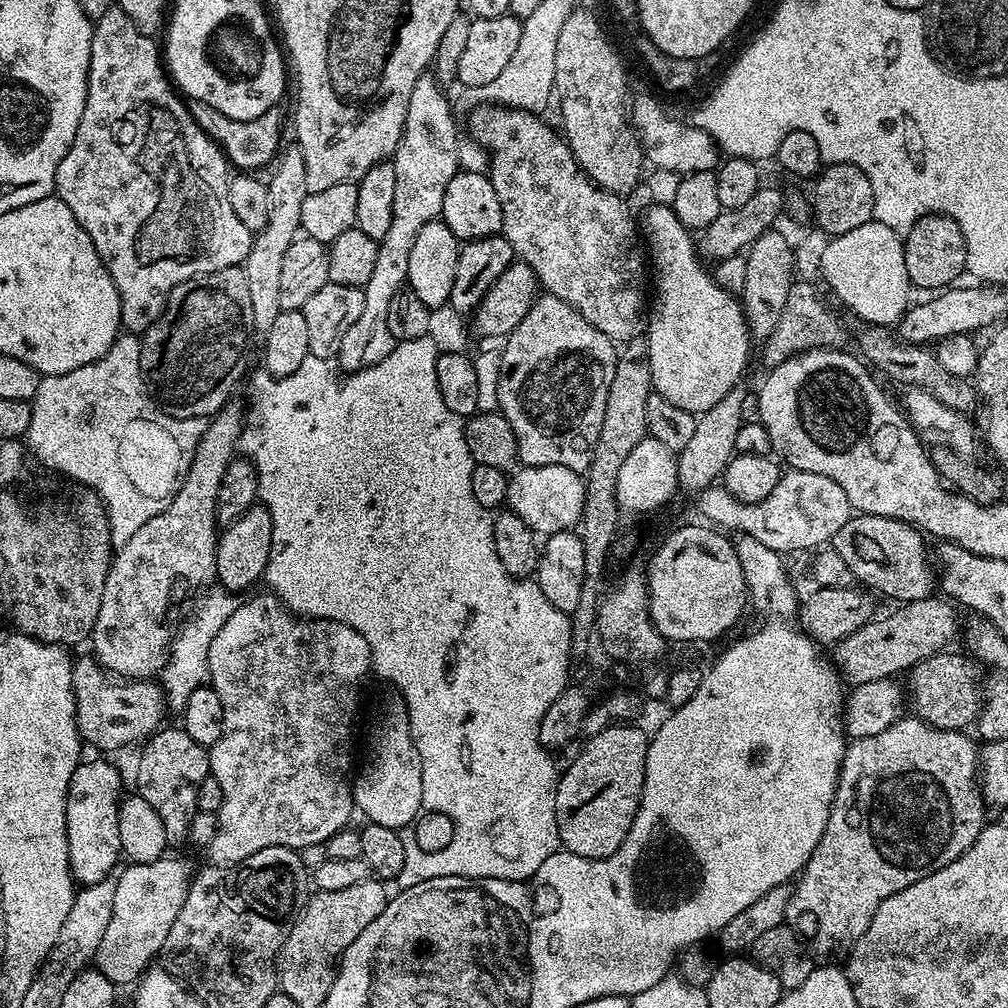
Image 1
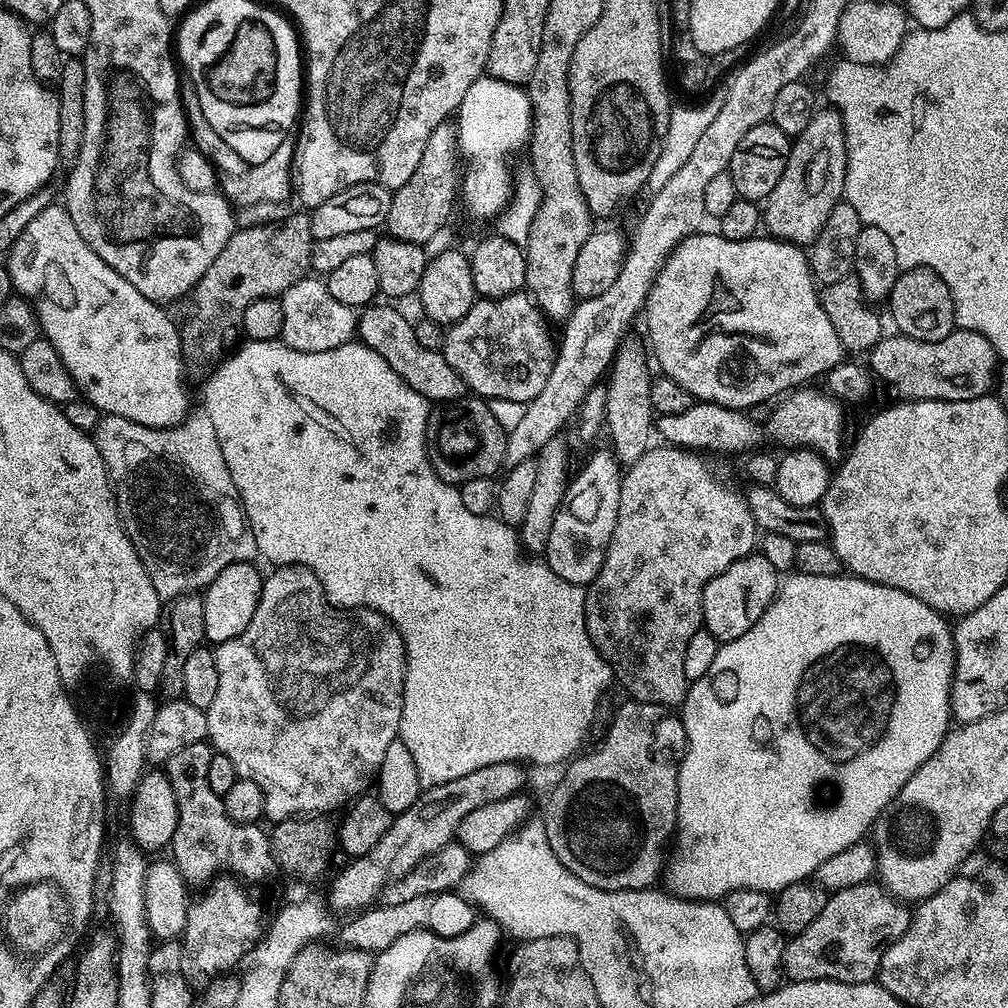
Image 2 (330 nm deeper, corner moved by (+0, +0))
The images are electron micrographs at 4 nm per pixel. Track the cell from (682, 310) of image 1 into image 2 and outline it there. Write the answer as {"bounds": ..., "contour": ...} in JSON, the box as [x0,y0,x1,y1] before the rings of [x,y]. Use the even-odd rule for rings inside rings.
{"bounds":[642,234,842,410],"contour":[[[719,234],[704,235],[688,236],[683,243],[676,247],[662,266],[662,270],[650,290],[648,300],[644,303],[642,321],[644,320],[645,326],[648,327],[648,340],[652,343],[653,352],[651,355],[654,360],[654,355],[656,355],[656,360],[660,363],[659,371],[663,375],[674,378],[674,382],[678,382],[678,386],[690,390],[690,394],[697,401],[720,404],[724,408],[749,410],[748,408],[754,407],[755,404],[764,404],[767,400],[772,399],[775,401],[781,394],[807,385],[815,376],[823,377],[833,366],[841,363],[842,349],[838,342],[838,334],[834,334],[834,326],[830,326],[830,318],[826,318],[826,310],[820,304],[818,285],[812,278],[812,268],[808,265],[807,251],[801,245],[789,244],[786,240],[775,238],[728,240]]]}

